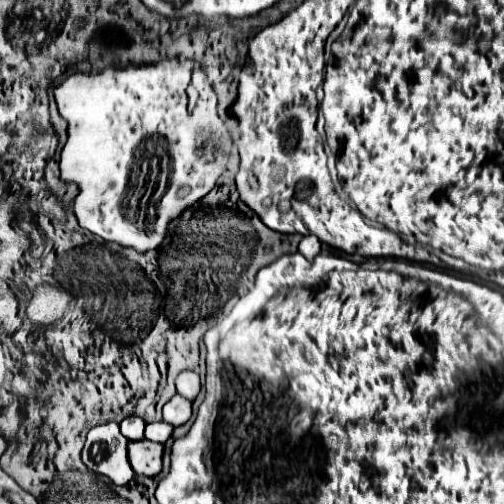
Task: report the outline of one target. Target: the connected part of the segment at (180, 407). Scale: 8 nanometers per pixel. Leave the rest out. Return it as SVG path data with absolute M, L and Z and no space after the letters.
M175 394L165 406L163 406L163 420L171 426L181 426L191 418L191 402Z

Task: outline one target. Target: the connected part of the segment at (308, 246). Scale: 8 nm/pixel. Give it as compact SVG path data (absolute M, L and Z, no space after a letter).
M305 236L301 242L299 242L299 252L307 258L307 260L313 260L321 250L321 240L317 236Z

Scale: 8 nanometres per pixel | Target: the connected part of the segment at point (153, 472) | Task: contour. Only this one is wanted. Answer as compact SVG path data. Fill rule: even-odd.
M149 440L129 442L127 456L129 456L129 464L137 476L157 476L161 472L163 444L149 442Z

